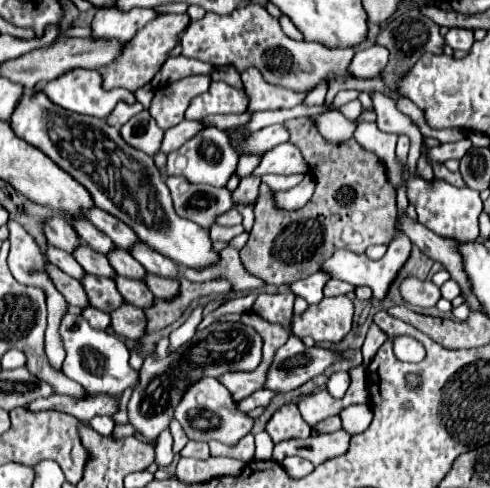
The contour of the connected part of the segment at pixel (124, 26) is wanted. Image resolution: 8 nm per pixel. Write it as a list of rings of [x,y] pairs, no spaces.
[[[100,7],[92,21],[92,35],[120,39],[126,43],[154,17],[154,9],[130,9],[130,13],[116,13],[116,9]]]

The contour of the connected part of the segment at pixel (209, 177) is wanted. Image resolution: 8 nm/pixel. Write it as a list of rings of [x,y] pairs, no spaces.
[[[204,127],[196,137],[192,137],[192,141],[184,143],[184,147],[168,155],[166,171],[168,175],[182,175],[190,183],[206,183],[212,187],[224,187],[230,175],[236,171],[236,165],[238,165],[238,155],[232,151],[228,135],[216,127]]]

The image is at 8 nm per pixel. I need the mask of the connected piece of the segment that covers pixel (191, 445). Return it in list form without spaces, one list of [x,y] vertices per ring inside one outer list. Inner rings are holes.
[[[188,441],[186,447],[180,451],[182,457],[196,457],[196,459],[208,459],[210,457],[210,449],[208,443],[204,441]]]

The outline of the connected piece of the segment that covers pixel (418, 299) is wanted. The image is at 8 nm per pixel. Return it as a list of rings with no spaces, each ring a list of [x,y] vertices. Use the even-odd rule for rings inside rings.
[[[408,279],[404,285],[404,299],[412,305],[434,307],[436,301],[440,299],[440,289],[432,281]]]

